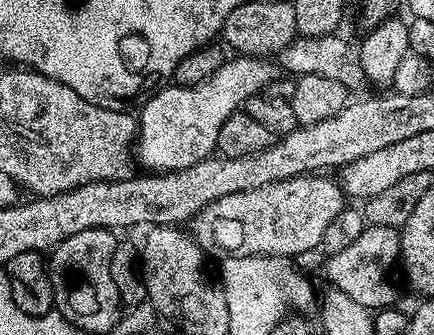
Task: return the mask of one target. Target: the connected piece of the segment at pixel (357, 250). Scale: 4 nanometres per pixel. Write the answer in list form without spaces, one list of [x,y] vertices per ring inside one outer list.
[[[372,224],[364,227],[363,233],[357,238],[357,242],[349,242],[345,250],[337,250],[326,257],[327,260],[327,284],[332,288],[344,291],[361,306],[378,310],[390,308],[396,303],[395,288],[387,281],[387,275],[391,267],[396,267],[400,259],[399,232],[389,226]]]

